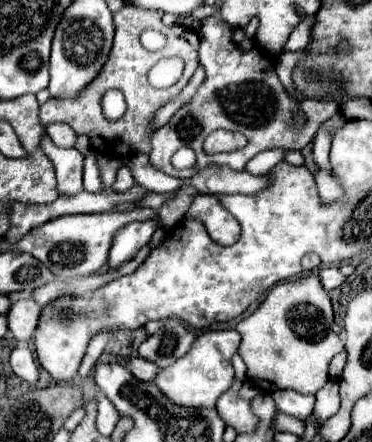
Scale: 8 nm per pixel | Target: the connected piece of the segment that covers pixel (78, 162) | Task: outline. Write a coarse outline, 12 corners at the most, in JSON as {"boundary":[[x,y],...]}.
{"boundary":[[47,134],[41,148],[56,168],[58,192],[83,188],[84,156],[56,148]]}

